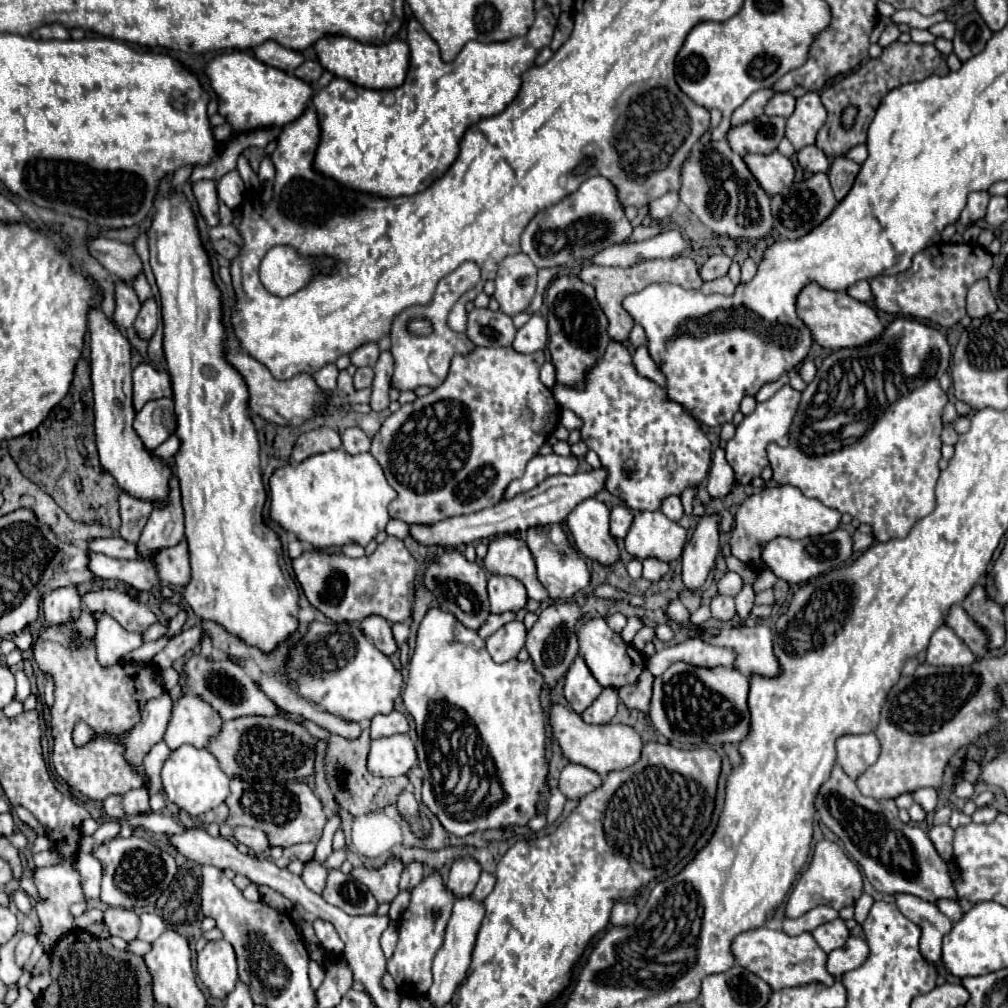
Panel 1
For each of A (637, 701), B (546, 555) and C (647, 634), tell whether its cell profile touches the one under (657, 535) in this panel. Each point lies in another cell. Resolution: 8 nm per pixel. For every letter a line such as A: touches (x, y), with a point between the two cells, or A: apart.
A: apart
B: apart
C: apart

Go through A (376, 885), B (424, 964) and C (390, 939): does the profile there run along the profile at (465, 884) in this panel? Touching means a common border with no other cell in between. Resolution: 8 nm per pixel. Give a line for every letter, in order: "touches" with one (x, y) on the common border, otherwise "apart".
A: apart
B: touches (450, 890)
C: apart

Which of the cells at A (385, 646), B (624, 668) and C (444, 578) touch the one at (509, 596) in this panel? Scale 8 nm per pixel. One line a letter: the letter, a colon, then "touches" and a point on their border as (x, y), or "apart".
A: apart
B: apart
C: touches (488, 594)

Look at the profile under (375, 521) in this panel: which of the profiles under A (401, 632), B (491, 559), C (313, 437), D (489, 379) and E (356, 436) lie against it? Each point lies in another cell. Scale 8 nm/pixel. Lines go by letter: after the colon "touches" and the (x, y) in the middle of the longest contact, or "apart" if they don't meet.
A: apart
B: apart
C: touches (315, 454)
D: touches (387, 482)
E: touches (352, 454)

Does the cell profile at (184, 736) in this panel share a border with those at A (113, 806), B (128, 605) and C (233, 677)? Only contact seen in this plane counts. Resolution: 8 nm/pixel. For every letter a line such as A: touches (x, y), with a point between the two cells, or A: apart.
A: apart
B: apart
C: touches (208, 704)

